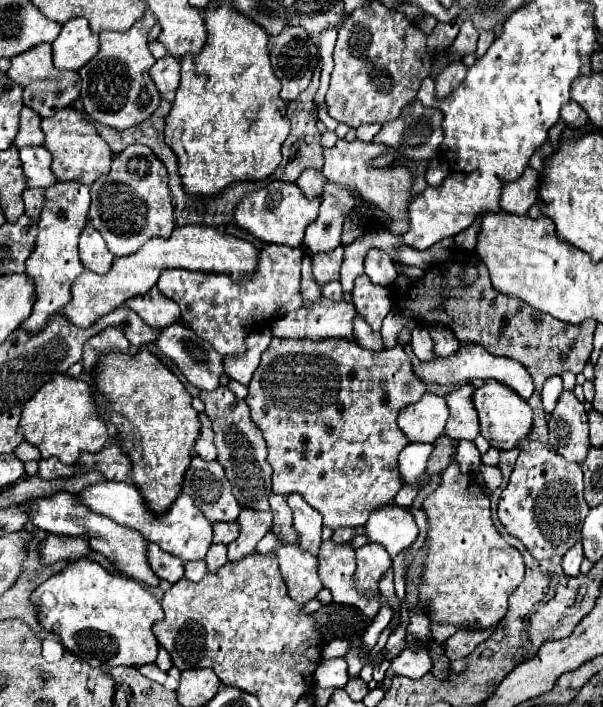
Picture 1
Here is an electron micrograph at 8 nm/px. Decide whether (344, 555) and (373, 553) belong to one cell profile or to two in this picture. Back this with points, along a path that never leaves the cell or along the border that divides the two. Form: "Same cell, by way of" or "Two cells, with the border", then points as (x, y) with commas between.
Two cells, with the border (355, 550), (357, 561), (357, 569), (355, 572), (355, 584), (357, 585), (359, 592), (372, 596), (378, 590)

